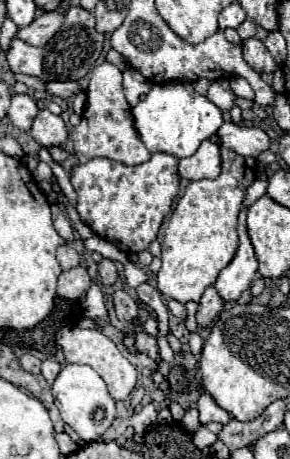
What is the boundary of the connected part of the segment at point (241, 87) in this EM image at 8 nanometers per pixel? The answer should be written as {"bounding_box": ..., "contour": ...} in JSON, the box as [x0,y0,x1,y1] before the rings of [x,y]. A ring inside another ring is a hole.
{"bounding_box":[230,77,254,99],"contour":[[[232,77],[230,79],[230,87],[232,91],[238,95],[238,97],[244,97],[244,99],[254,99],[254,91],[250,87],[250,83],[242,77]]]}

